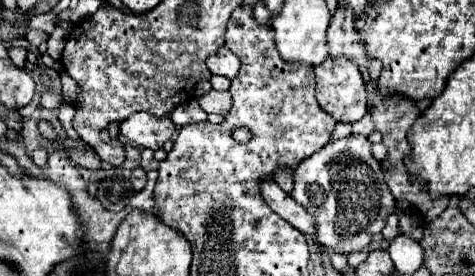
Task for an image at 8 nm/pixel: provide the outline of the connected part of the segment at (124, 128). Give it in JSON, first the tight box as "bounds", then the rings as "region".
{"bounds":[120,112,176,150],"region":[[[142,112],[132,114],[128,120],[120,124],[120,134],[126,140],[140,144],[144,148],[150,148],[150,150],[162,148],[164,142],[172,138],[174,130],[176,126],[170,118],[152,118]]]}

